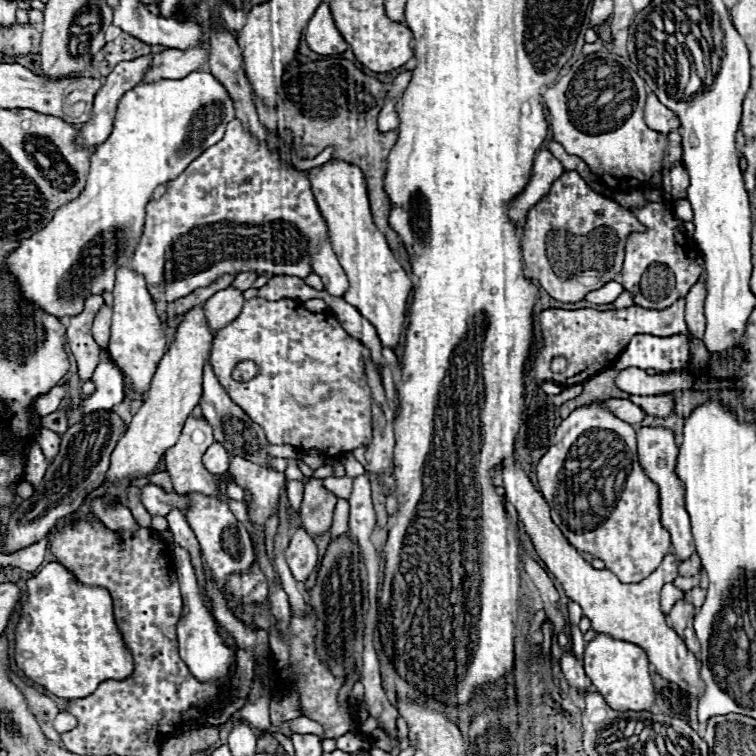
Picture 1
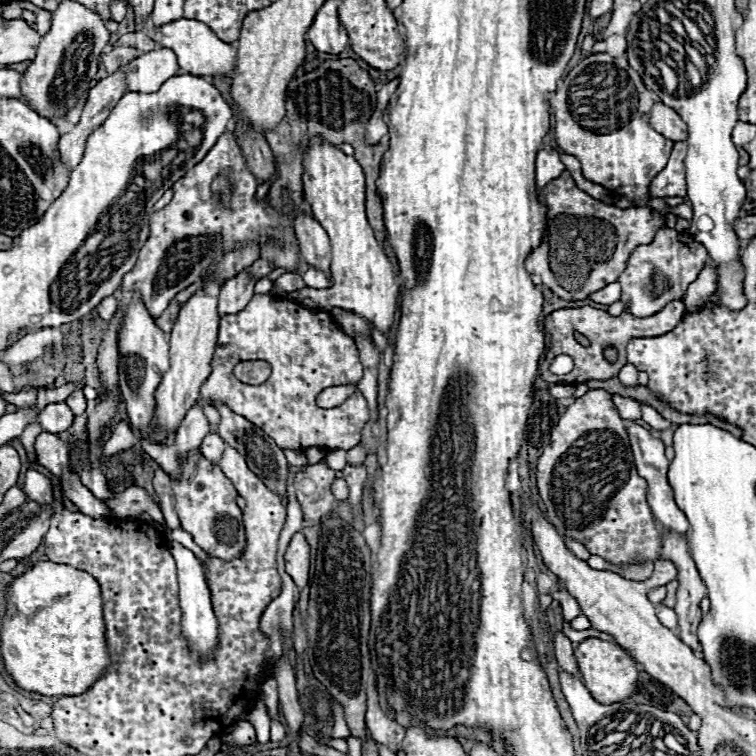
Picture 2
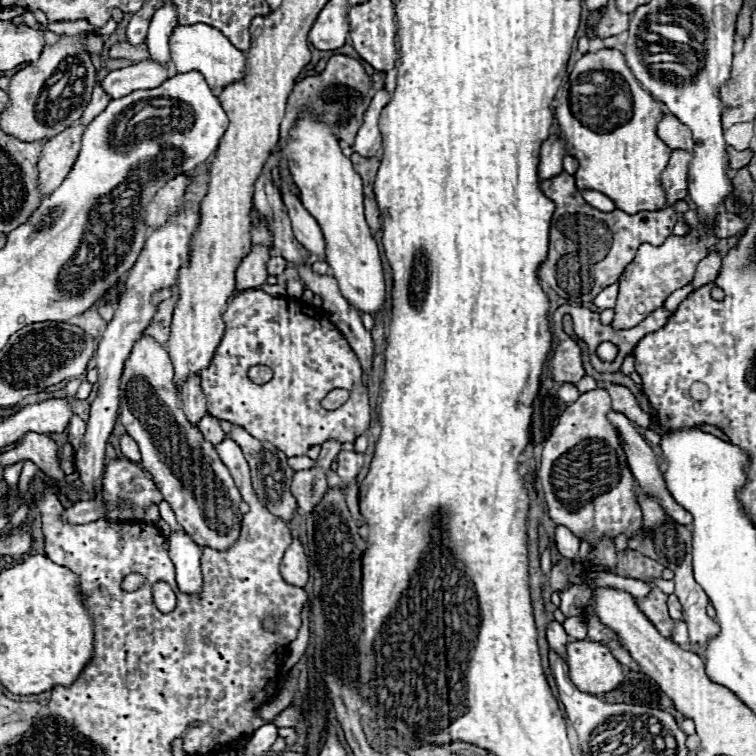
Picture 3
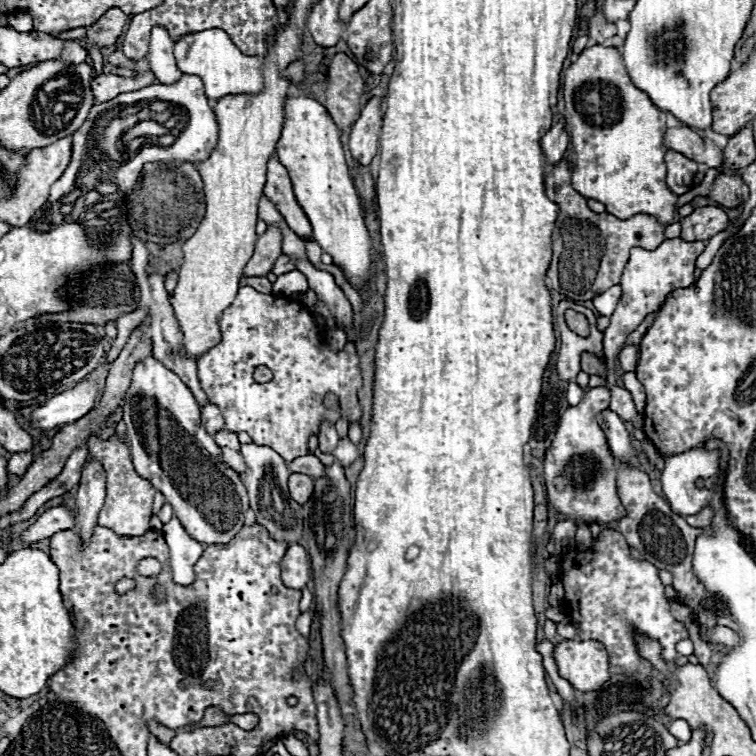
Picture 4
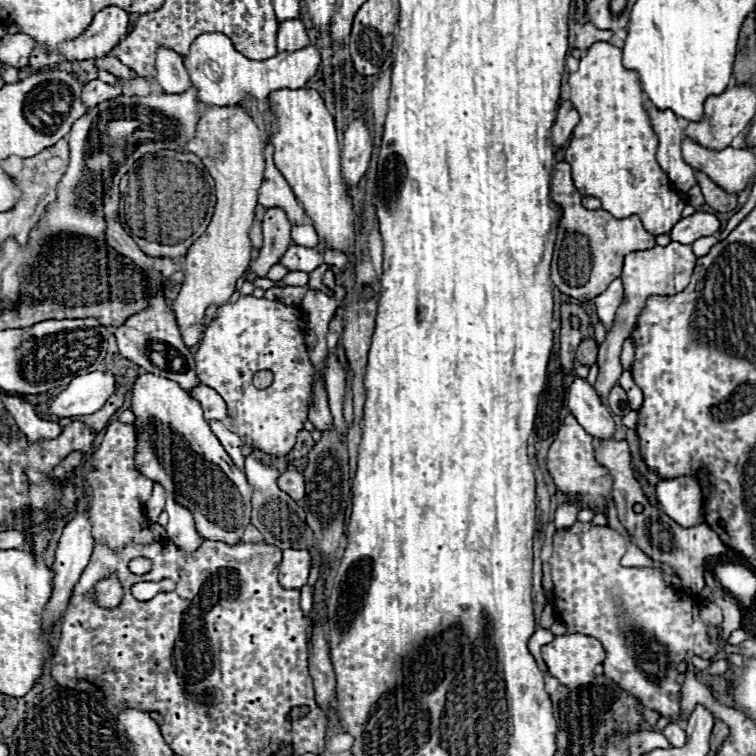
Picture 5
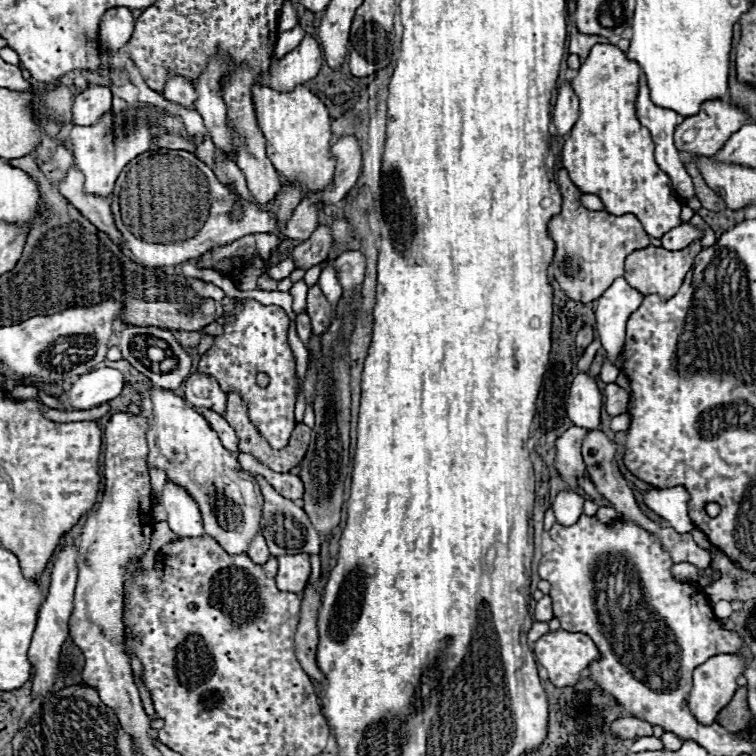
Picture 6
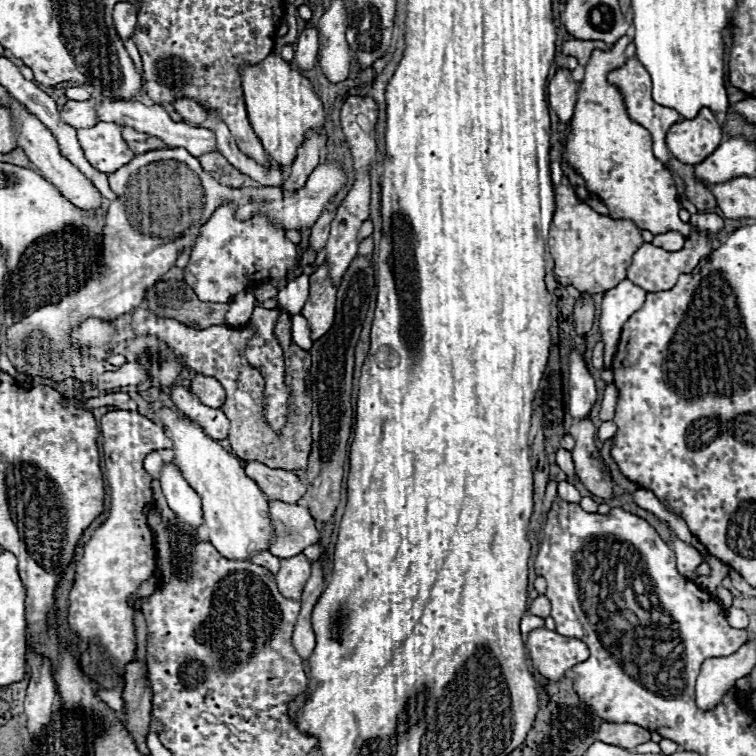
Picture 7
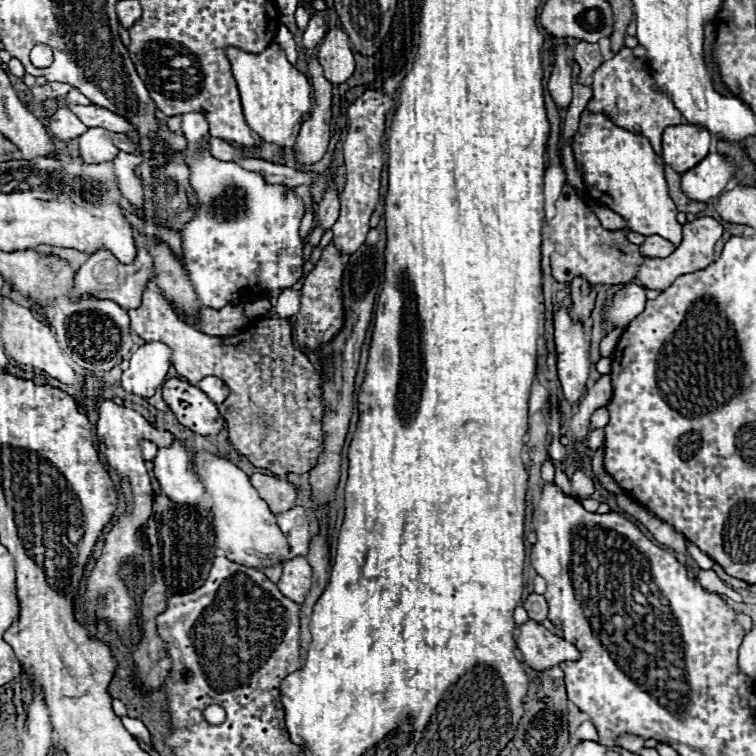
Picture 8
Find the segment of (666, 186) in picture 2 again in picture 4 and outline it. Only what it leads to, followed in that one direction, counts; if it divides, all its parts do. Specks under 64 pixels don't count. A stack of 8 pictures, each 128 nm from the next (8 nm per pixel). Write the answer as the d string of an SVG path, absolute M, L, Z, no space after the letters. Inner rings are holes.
M668 150L664 158L666 158L666 166L668 166L668 174L666 174L668 188L678 196L686 194L692 188L694 176L698 172L698 164L674 150Z

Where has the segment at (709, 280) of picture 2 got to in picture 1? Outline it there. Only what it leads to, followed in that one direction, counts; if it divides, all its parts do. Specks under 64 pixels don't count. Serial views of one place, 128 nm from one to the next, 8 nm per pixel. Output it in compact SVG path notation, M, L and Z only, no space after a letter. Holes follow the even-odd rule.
M700 282L694 284L686 294L686 324L696 338L704 336L704 324L706 324L704 298L706 298L706 288Z

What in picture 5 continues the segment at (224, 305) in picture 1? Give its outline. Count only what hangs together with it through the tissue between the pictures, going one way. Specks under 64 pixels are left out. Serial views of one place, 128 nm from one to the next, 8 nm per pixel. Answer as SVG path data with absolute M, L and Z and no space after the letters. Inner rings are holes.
M270 208L264 214L262 220L262 248L256 260L250 262L250 270L256 272L256 276L264 278L268 274L268 270L278 264L278 260L282 258L282 254L286 252L286 248L290 246L292 238L290 238L290 230L292 224L286 218L286 212L280 208Z

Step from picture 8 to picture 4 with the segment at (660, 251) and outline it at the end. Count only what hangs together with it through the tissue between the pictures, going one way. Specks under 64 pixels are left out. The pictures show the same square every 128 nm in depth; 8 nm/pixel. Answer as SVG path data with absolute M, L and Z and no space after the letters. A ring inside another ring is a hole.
M704 206L696 208L690 216L682 220L682 240L710 240L710 236L726 230L730 224L728 214L720 206Z

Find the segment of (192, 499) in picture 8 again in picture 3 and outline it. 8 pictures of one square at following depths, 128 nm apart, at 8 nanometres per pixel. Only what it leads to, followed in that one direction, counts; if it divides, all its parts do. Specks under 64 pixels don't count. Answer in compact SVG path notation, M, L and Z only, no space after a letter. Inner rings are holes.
M170 532L170 558L176 566L178 588L186 594L202 592L202 574L200 574L200 556L202 548L190 540L184 532Z

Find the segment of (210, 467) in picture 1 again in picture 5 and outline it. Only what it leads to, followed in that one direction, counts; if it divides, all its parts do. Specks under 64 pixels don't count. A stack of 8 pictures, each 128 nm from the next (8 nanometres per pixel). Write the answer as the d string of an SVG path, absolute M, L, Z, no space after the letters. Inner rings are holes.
M196 386L190 396L194 396L200 404L202 404L202 410L204 410L204 416L206 420L224 420L226 418L226 404L222 400L222 396L218 396L218 392L214 392L212 388L208 386Z

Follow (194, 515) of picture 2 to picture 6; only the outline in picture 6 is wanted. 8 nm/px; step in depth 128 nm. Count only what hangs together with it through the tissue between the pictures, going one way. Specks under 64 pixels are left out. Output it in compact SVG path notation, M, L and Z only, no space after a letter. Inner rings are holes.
M156 386L142 388L140 414L148 420L148 466L164 470L170 482L186 488L200 506L204 532L228 554L246 552L252 536L260 530L262 518L262 494L254 476L244 472L236 458L220 444L218 434L206 418L172 390Z

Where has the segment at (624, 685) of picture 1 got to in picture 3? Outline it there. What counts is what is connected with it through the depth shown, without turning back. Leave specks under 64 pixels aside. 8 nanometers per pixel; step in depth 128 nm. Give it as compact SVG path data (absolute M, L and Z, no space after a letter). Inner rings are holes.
M578 640L568 644L570 678L572 682L588 694L606 694L624 682L624 668L612 656L612 652L592 640Z

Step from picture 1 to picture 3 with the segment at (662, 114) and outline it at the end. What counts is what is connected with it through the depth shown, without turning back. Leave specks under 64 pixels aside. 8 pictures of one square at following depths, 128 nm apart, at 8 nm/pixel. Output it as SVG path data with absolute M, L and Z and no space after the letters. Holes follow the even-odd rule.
M664 114L662 120L658 122L658 136L672 148L672 150L692 150L694 140L692 132L682 124L674 114Z

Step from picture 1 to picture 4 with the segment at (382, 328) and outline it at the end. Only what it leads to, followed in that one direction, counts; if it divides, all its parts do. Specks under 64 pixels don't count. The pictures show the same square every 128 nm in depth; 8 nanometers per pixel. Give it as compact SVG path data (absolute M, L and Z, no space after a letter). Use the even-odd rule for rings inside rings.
M292 96L286 100L286 120L284 120L284 130L282 136L276 144L276 154L280 158L280 162L286 166L292 186L294 186L294 194L300 202L300 206L304 208L312 230L314 230L314 240L322 246L322 250L326 254L332 256L334 264L340 266L344 270L344 276L350 284L354 284L356 290L364 290L370 282L370 278L374 276L372 270L372 240L368 234L368 228L364 224L364 216L362 216L362 208L360 208L360 198L358 192L354 188L354 180L350 178L348 166L346 166L346 158L344 158L344 150L342 150L342 142L340 142L340 132L336 128L336 124L332 122L330 114L326 112L326 108L308 98L308 96Z

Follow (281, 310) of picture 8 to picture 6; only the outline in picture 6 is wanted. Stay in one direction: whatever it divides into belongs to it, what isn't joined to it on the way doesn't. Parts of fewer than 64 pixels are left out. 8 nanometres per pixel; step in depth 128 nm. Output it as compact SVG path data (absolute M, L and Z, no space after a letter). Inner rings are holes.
M300 280L300 282L293 284L292 288L290 288L290 292L292 292L293 297L293 311L296 312L296 314L306 312L306 298L308 292L307 284Z

